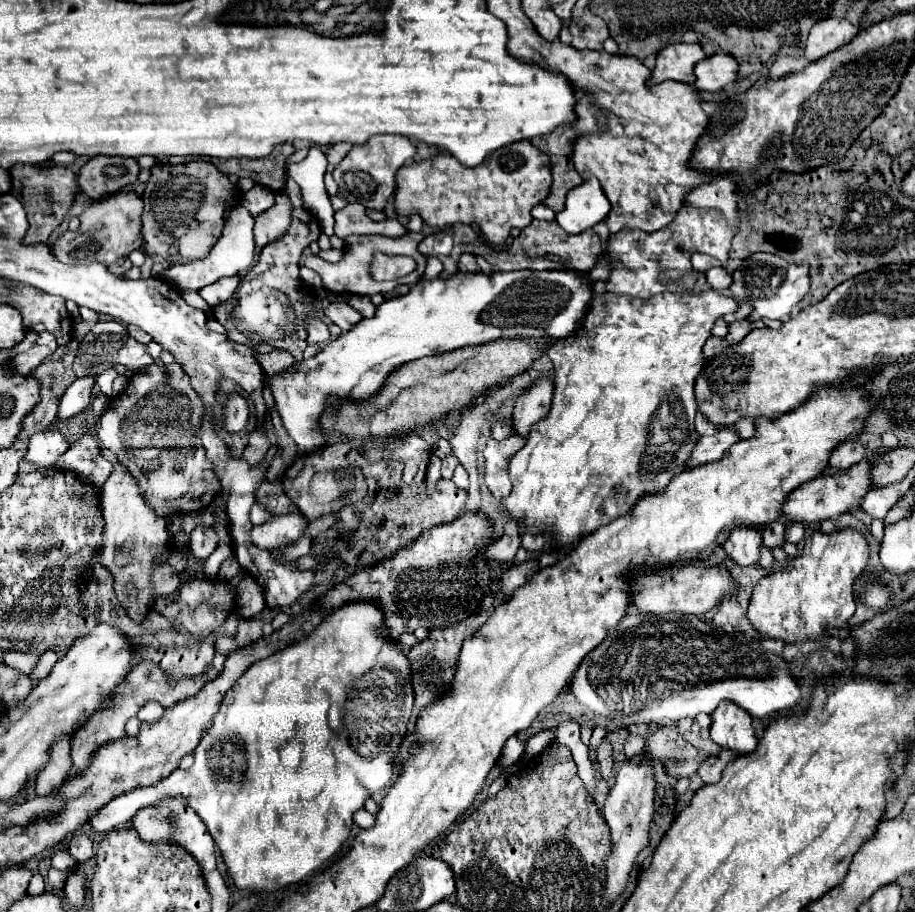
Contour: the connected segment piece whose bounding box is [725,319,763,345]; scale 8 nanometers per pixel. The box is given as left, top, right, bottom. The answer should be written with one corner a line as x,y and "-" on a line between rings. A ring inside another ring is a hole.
743,319
743,321
735,321
735,323
729,325
729,333
727,333
725,341
727,341
729,345
739,343
739,341
749,333
749,331
759,329
759,327
763,327
761,321
747,321
747,319

